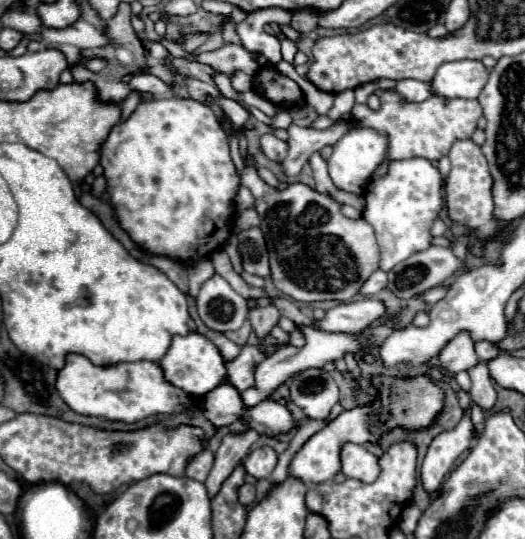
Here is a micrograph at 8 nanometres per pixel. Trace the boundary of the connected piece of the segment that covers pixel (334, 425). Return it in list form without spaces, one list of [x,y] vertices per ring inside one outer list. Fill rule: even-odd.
[[[376,376],[374,386],[378,388],[378,398],[374,404],[342,412],[326,428],[322,428],[320,432],[316,432],[314,436],[308,438],[308,442],[296,452],[296,456],[290,462],[292,478],[296,478],[308,486],[328,482],[340,472],[342,444],[346,444],[346,442],[354,442],[354,444],[376,442],[384,432],[388,432],[396,426],[402,426],[406,430],[426,428],[434,422],[434,418],[440,414],[440,410],[444,406],[444,390],[426,376],[416,376],[410,380]]]

